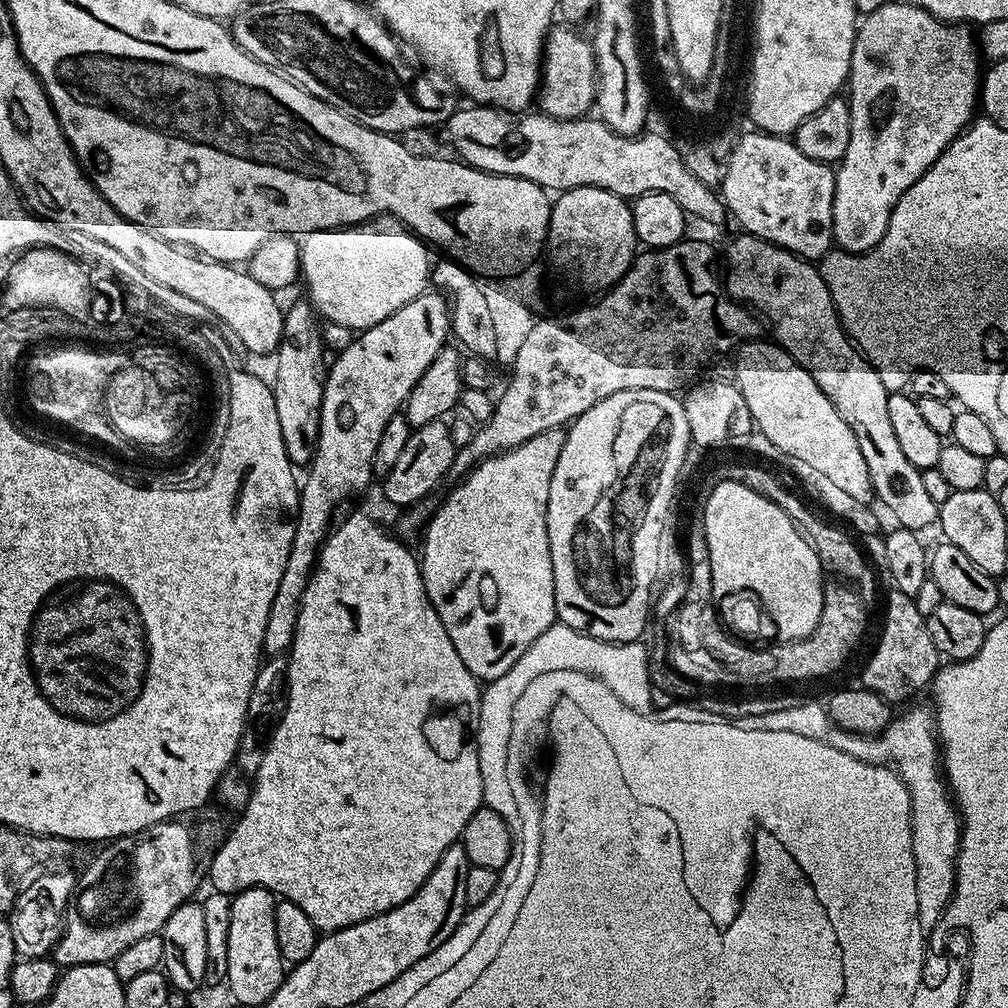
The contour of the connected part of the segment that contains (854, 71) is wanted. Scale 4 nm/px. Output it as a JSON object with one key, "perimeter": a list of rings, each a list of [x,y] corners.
{"perimeter":[[[910,2],[904,4],[884,4],[876,8],[868,17],[859,21],[856,30],[856,41],[852,47],[852,69],[848,71],[846,81],[846,99],[850,110],[850,146],[846,146],[846,154],[838,162],[835,169],[836,185],[834,186],[834,222],[832,223],[832,239],[837,249],[848,254],[869,252],[880,241],[882,234],[886,234],[886,226],[894,206],[898,206],[898,198],[914,186],[914,182],[924,179],[925,174],[939,156],[951,146],[956,137],[971,125],[978,112],[980,98],[980,82],[982,79],[982,64],[980,68],[981,53],[978,51],[977,41],[964,26],[957,26],[952,22],[937,20],[924,8],[914,6]]]}

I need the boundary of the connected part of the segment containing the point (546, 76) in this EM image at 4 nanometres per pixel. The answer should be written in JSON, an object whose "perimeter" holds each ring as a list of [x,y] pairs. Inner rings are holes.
{"perimeter":[[[553,27],[544,42],[542,53],[542,83],[538,89],[538,108],[555,120],[575,120],[593,107],[596,98],[596,54],[591,39],[579,36],[575,27]]]}

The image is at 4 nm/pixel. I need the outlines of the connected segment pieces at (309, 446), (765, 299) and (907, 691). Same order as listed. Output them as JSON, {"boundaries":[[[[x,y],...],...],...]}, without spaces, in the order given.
{"boundaries":[[[[307,299],[287,305],[280,345],[276,347],[276,380],[271,381],[274,406],[278,410],[278,426],[282,426],[282,442],[293,466],[311,465],[314,449],[320,437],[320,407],[324,393],[326,360],[324,340],[320,337],[318,316]]],[[[740,234],[740,237],[733,242],[728,248],[728,280],[726,276],[726,291],[734,300],[747,302],[768,324],[772,327],[775,343],[784,348],[792,357],[794,362],[798,362],[798,366],[802,366],[802,370],[806,370],[806,374],[810,374],[810,378],[814,378],[814,382],[818,382],[818,390],[822,390],[822,394],[826,394],[826,398],[830,398],[830,402],[834,406],[834,410],[838,410],[838,414],[842,414],[842,422],[846,422],[846,426],[850,426],[850,430],[854,430],[854,438],[858,438],[858,446],[862,449],[862,458],[866,458],[866,470],[870,470],[870,482],[872,483],[872,491],[875,499],[881,500],[884,503],[884,508],[890,515],[896,519],[895,523],[902,528],[909,528],[914,533],[919,533],[920,528],[928,528],[937,523],[940,518],[940,505],[935,504],[929,497],[928,491],[922,483],[922,471],[915,468],[915,466],[907,460],[906,454],[902,454],[902,449],[894,434],[892,423],[890,422],[890,413],[886,411],[886,402],[889,398],[888,387],[882,382],[882,378],[878,378],[876,367],[874,367],[864,353],[856,347],[851,336],[844,330],[844,324],[840,320],[840,315],[836,313],[836,304],[832,300],[830,290],[826,286],[826,282],[822,278],[819,267],[815,263],[801,260],[799,256],[793,252],[787,252],[785,248],[779,248],[776,244],[770,243],[768,240],[763,240],[757,236],[750,236],[747,234]]],[[[895,590],[889,593],[884,604],[884,629],[864,668],[862,684],[883,700],[895,702],[906,700],[923,688],[925,691],[940,671],[942,657],[934,646],[934,638],[930,638],[927,619],[918,612],[913,597]]]]}

